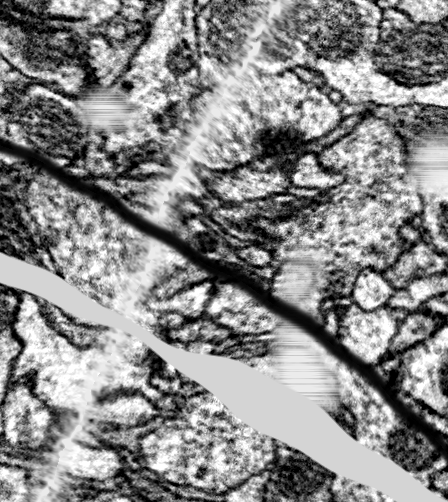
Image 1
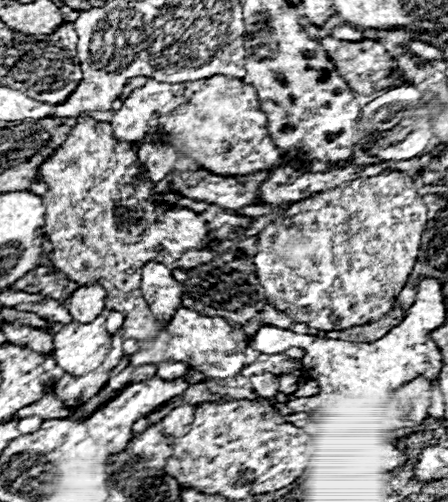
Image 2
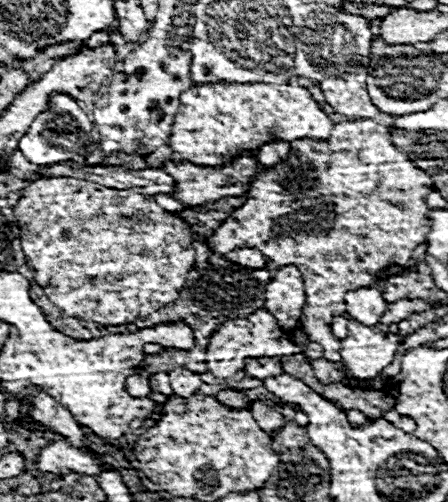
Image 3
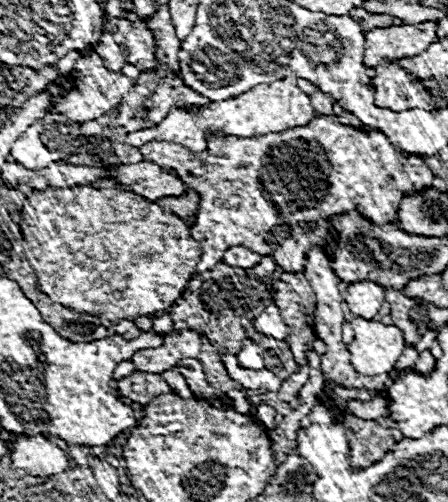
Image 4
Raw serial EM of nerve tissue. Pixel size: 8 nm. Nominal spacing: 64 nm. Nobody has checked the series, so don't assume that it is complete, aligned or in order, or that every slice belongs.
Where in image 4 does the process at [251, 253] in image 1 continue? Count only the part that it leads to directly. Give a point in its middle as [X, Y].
[241, 258]

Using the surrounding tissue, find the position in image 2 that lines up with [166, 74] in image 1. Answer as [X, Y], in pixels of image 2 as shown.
[278, 65]

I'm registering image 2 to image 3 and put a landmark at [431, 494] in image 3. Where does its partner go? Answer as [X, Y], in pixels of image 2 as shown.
[2, 494]

